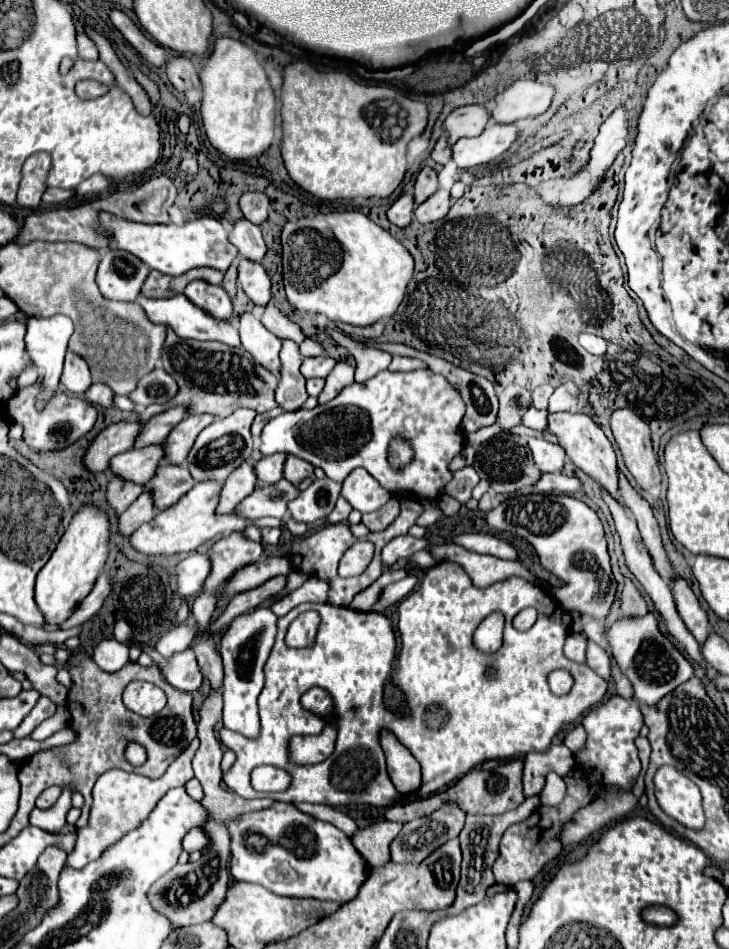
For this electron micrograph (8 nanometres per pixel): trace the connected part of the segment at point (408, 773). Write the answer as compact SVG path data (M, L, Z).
M387 731L381 735L381 747L387 757L387 771L391 783L399 793L413 793L421 785L421 769L413 755Z

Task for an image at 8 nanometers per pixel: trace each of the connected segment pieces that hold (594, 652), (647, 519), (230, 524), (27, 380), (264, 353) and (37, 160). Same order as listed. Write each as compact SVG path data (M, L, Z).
M593 643L587 645L587 665L597 671L607 683L611 681L611 669L609 669L609 657L601 647L595 647Z
M619 471L619 499L621 503L633 513L637 525L639 525L639 531L641 531L641 537L653 557L653 565L655 569L659 571L659 575L663 579L671 579L675 575L673 567L669 565L669 559L667 559L667 553L663 549L663 543L661 543L661 535L659 535L659 525L653 517L653 511L649 507L649 503L629 485L627 477Z
M213 479L199 481L187 495L183 495L183 499L179 499L179 503L171 505L165 511L159 511L151 523L145 523L143 527L139 527L131 535L133 547L147 555L173 555L181 551L193 551L217 535L229 535L231 531L245 531L249 525L280 528L281 520L273 517L245 519L237 511L219 515L217 503L219 503L221 489L223 489L223 481L213 481Z
M28 366L17 378L18 389L32 385L38 380L38 377L36 366Z
M255 313L241 315L239 335L241 335L241 345L245 347L245 351L249 351L261 367L271 371L273 375L279 375L281 341L259 323L259 317Z
M47 153L31 155L23 165L23 179L17 195L21 207L37 209L41 205L41 195L47 189L47 175L51 167L51 157Z

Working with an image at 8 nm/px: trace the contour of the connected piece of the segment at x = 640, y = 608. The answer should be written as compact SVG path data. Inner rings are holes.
M625 579L625 587L621 593L621 611L625 615L645 615L647 613L647 603L631 579Z

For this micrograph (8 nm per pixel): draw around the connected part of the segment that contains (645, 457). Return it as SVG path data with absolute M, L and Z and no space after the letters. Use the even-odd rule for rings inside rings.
M617 409L611 415L613 437L621 449L623 461L641 489L661 483L659 461L651 443L649 425L629 409Z

